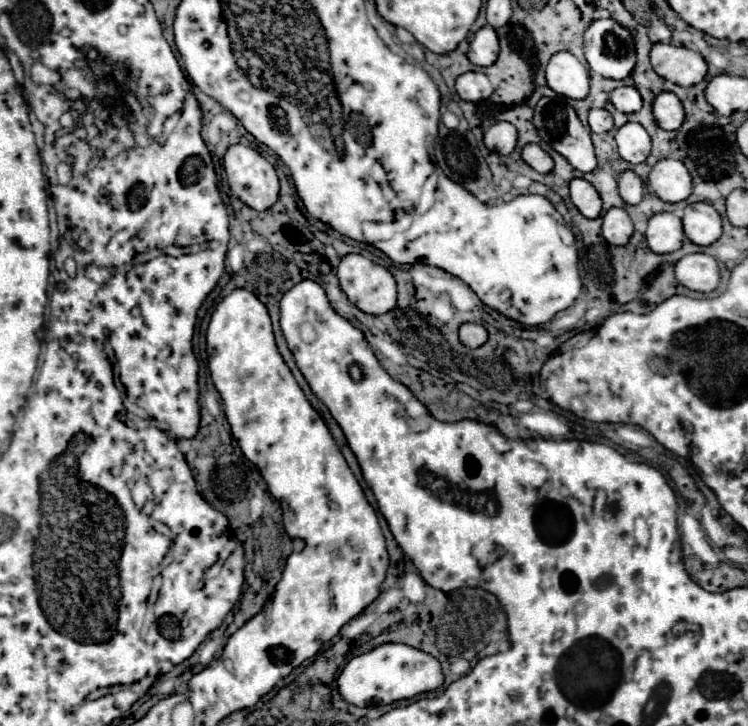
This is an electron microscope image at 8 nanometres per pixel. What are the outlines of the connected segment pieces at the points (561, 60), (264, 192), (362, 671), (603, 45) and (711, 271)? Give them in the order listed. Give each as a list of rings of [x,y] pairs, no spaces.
[[[558,52],[550,58],[546,64],[546,80],[556,94],[566,98],[582,100],[590,92],[588,70],[570,52]]]
[[[242,144],[230,146],[224,156],[224,170],[226,170],[232,194],[238,196],[246,206],[262,212],[262,210],[268,210],[276,202],[278,192],[280,192],[278,174],[274,170],[274,166],[266,158],[262,158],[256,150],[242,146]]]
[[[382,644],[368,654],[354,656],[342,674],[338,676],[340,694],[354,706],[378,706],[378,704],[392,704],[398,700],[414,698],[424,692],[432,692],[444,684],[442,664],[408,644]]]
[[[594,20],[584,34],[584,54],[592,74],[624,80],[636,66],[636,48],[628,28],[616,20]]]
[[[688,254],[676,264],[676,280],[694,292],[712,292],[718,288],[720,270],[708,254]]]

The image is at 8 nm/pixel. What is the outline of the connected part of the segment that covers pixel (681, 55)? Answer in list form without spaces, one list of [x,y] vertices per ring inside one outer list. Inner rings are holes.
[[[654,44],[650,52],[652,68],[658,76],[678,84],[678,86],[694,86],[706,78],[708,66],[704,58],[688,50],[684,46],[672,44]]]

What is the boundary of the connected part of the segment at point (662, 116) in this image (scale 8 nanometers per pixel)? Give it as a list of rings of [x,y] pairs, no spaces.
[[[662,92],[654,100],[652,108],[654,108],[654,118],[662,130],[680,130],[680,126],[684,124],[686,118],[684,106],[676,94]]]

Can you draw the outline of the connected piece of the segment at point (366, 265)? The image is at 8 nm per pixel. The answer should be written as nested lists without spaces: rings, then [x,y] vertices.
[[[348,254],[338,266],[338,278],[348,300],[362,312],[380,316],[396,308],[396,280],[384,266]]]

